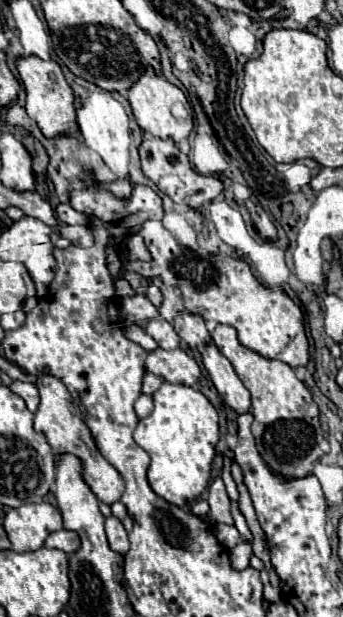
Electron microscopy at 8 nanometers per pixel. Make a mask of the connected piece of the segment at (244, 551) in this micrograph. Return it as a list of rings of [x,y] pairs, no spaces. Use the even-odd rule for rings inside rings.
[[[238,542],[238,546],[230,552],[230,564],[236,570],[244,570],[244,568],[248,568],[250,556],[252,556],[252,546],[246,542]]]

